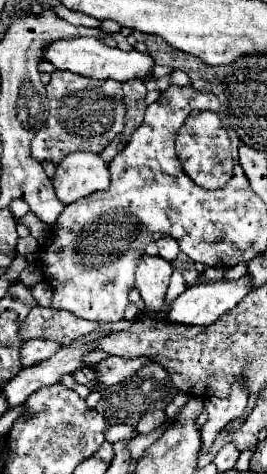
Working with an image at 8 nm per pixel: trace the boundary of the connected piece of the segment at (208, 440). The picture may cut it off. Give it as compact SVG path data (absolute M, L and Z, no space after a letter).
M237 382L231 390L231 396L227 400L221 398L207 398L205 400L205 410L209 414L207 424L201 428L201 454L209 452L209 448L213 446L217 434L225 428L225 424L229 424L231 420L239 418L247 406L247 388Z

